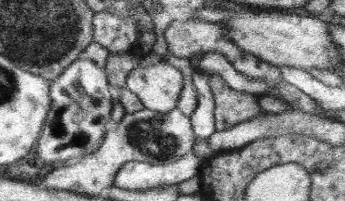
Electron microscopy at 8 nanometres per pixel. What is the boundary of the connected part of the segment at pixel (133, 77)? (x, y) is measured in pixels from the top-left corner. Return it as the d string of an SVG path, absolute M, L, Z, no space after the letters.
M168 62L147 67L138 65L128 74L125 88L134 93L146 109L166 113L176 108L183 88L183 75Z

